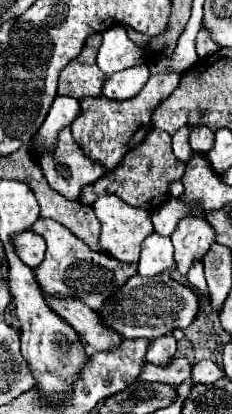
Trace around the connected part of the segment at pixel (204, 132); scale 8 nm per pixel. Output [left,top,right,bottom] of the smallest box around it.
[191,128,215,152]

